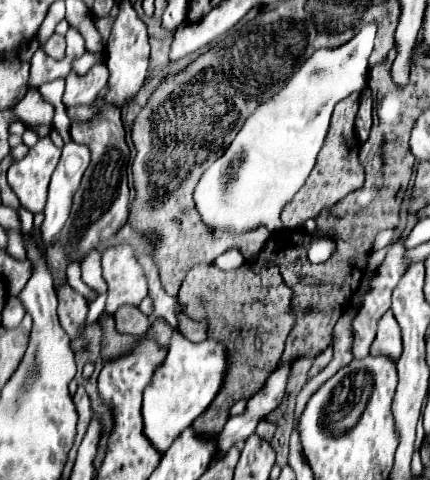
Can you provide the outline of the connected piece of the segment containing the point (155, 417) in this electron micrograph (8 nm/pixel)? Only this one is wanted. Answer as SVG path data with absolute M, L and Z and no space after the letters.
M172 333L168 345L168 357L154 373L150 385L144 391L144 435L158 451L166 451L172 441L194 423L198 415L202 415L208 405L214 401L218 391L222 389L224 375L228 369L226 345L220 341L202 341L192 343L184 339L180 333Z

